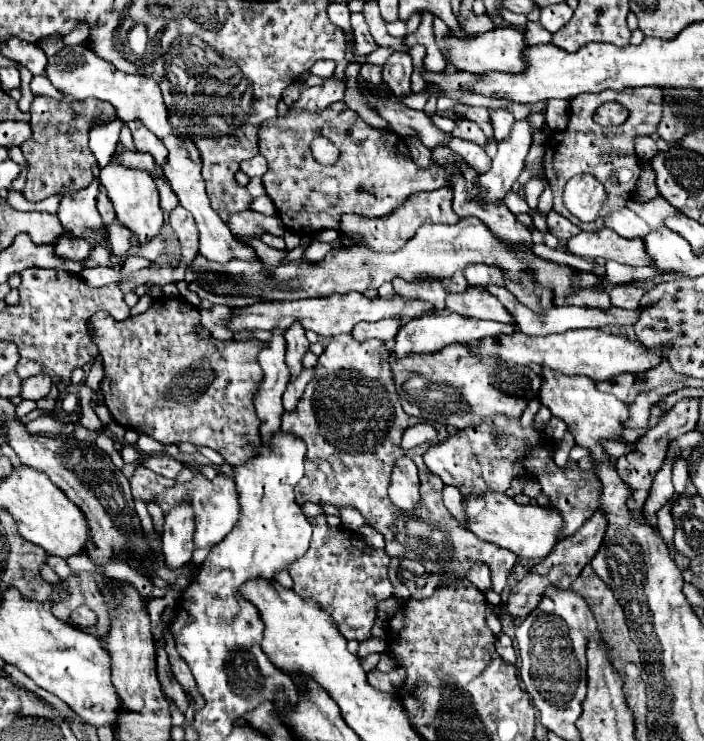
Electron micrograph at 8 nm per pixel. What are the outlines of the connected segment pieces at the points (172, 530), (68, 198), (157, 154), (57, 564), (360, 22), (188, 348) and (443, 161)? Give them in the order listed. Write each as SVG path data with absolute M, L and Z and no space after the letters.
M182 503L174 511L168 511L164 533L162 533L162 551L164 551L164 563L168 569L180 569L190 563L194 545L194 517L188 503Z
M94 179L86 189L76 193L64 193L58 209L58 219L72 231L72 235L84 237L88 231L106 231L106 225L96 209L96 195L98 195L98 181Z
M134 119L128 123L132 137L134 137L134 145L140 153L150 153L154 157L154 161L164 167L164 159L166 159L166 147L158 141L158 137L146 129L146 125L140 119Z
M50 556L46 559L46 563L54 569L54 573L56 573L60 579L68 579L68 577L72 575L72 571L68 569L68 565L66 565L66 561L64 561L64 559L58 559L57 557Z
M352 13L352 31L354 31L356 43L358 43L358 53L370 53L378 47L368 31L368 25L366 25L362 13Z
M182 297L172 299L154 299L148 311L136 317L128 317L124 321L116 321L112 315L98 311L88 321L92 329L92 339L100 349L100 357L104 363L104 379L100 389L104 393L104 405L116 423L126 429L134 429L138 433L150 435L162 445L176 443L192 443L206 445L224 455L226 463L242 465L248 459L258 455L262 445L260 441L260 419L256 417L254 397L264 379L260 365L256 363L256 355L262 341L250 339L246 343L236 341L218 341L218 339L198 339L194 333L194 325L200 323L198 309Z
M445 146L436 147L436 149L431 150L431 152L434 163L443 167L448 165L448 157L454 154L452 150Z

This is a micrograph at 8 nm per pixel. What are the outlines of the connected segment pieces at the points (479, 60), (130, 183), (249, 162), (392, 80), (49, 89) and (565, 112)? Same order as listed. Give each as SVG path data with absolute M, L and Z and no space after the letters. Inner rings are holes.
M496 27L490 33L478 35L472 41L458 41L456 37L450 37L446 41L452 63L458 67L458 71L468 71L468 73L484 73L484 71L504 71L504 73L516 73L524 71L524 33L514 29L514 27Z
M108 163L104 169L100 169L100 183L108 191L108 197L116 209L116 221L136 235L138 245L146 245L160 233L160 227L164 223L164 213L158 205L156 185L146 171L128 169L118 163Z
M256 155L252 159L246 159L244 163L240 163L240 171L246 173L248 177L262 177L266 173L266 159L262 155Z
M392 53L384 63L384 81L396 95L407 95L411 90L412 57L408 53Z
M36 75L32 77L32 83L30 83L30 89L34 95L48 95L56 101L62 101L62 95L52 87L52 83L48 79L44 79L44 75Z
M560 99L548 100L546 105L546 125L552 131L562 131L566 128L569 119L568 101Z

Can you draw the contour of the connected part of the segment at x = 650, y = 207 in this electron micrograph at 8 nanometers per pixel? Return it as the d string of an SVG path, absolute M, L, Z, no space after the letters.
M660 195L654 197L654 199L650 199L650 201L646 201L646 203L630 199L628 207L632 211L636 211L636 215L642 217L650 225L650 229L662 229L662 227L666 227L664 221L668 217L682 215L682 211L676 211L676 207L670 207L668 201L664 197L660 197Z

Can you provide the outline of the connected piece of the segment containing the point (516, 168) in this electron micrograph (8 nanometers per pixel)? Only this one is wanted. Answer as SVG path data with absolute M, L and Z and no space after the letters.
M532 113L530 119L522 119L514 123L508 139L498 143L498 155L492 159L492 169L488 173L478 175L478 187L486 195L478 195L484 203L504 201L506 193L516 183L518 175L524 169L524 159L528 155L532 143L532 131L540 129L545 123L544 113Z

